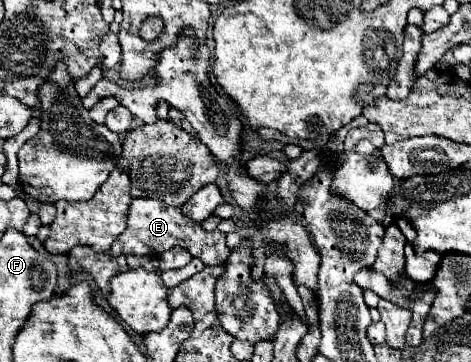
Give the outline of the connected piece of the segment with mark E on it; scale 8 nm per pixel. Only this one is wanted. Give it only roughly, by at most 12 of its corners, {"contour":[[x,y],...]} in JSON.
{"contour":[[132,199],[110,255],[188,249],[224,265],[226,233],[204,231],[180,207]]}

